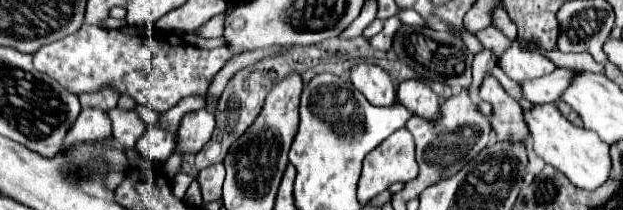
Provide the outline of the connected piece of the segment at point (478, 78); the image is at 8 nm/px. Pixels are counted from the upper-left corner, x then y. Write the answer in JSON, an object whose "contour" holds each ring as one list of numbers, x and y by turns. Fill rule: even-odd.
{"contour":[[484,49,482,53,478,53,478,55,474,57,474,65,472,65,472,75,474,75,474,79,472,79,472,85,468,87,468,91,470,91,470,95,472,95,474,101,478,101,478,87,480,87,480,83,482,83,482,71,490,71,494,65,496,65,496,63,494,63,494,55,492,55,488,49]]}

